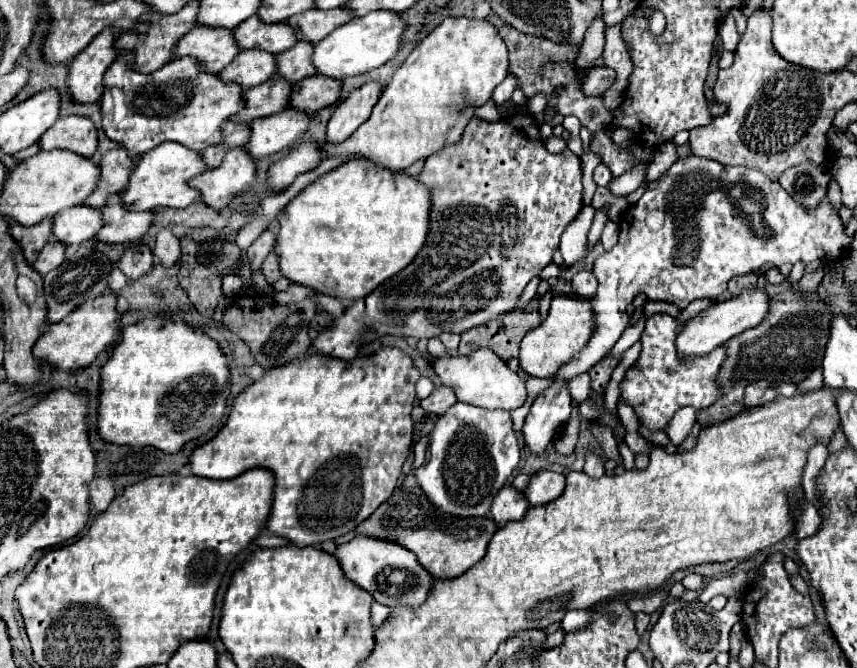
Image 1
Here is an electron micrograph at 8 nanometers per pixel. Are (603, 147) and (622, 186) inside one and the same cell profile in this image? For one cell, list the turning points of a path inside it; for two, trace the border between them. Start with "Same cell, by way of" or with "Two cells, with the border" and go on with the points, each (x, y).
Two cells, with the border (614, 177), (619, 177), (621, 176), (621, 174), (627, 172), (627, 170), (633, 168), (633, 166), (646, 162)

